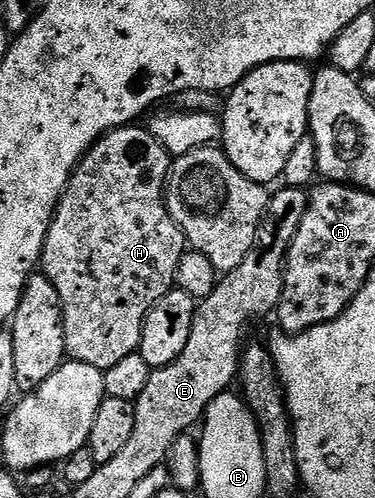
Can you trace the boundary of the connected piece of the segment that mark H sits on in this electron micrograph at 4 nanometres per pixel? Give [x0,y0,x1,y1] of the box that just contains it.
[40,126,187,370]

